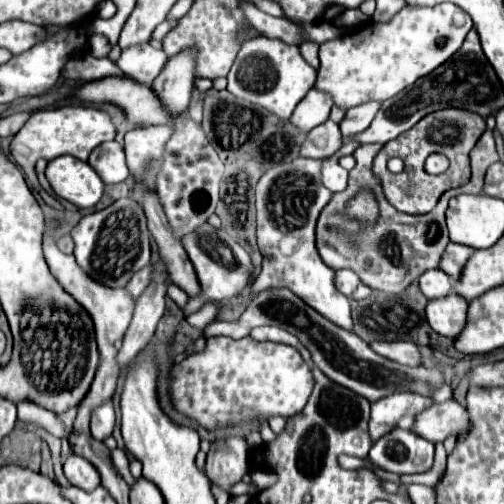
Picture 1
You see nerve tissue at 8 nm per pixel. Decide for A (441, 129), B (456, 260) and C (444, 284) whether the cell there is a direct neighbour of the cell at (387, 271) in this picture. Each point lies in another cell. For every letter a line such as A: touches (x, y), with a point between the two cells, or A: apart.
A: touches (439, 197)
B: touches (442, 254)
C: touches (426, 270)

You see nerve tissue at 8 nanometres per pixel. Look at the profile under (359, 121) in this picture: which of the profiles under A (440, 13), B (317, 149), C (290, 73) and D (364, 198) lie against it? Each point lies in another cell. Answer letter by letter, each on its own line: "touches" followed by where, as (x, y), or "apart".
A: touches (365, 102)
B: touches (340, 129)
C: apart
D: apart

